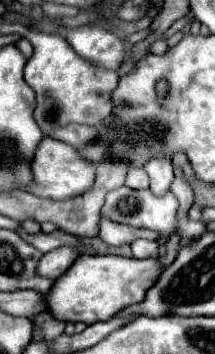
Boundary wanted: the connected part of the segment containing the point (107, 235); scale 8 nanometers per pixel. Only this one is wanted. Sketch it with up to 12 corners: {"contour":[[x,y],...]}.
{"contour":[[100,221],[100,237],[108,245],[126,245],[136,239],[158,241],[148,229]]}

